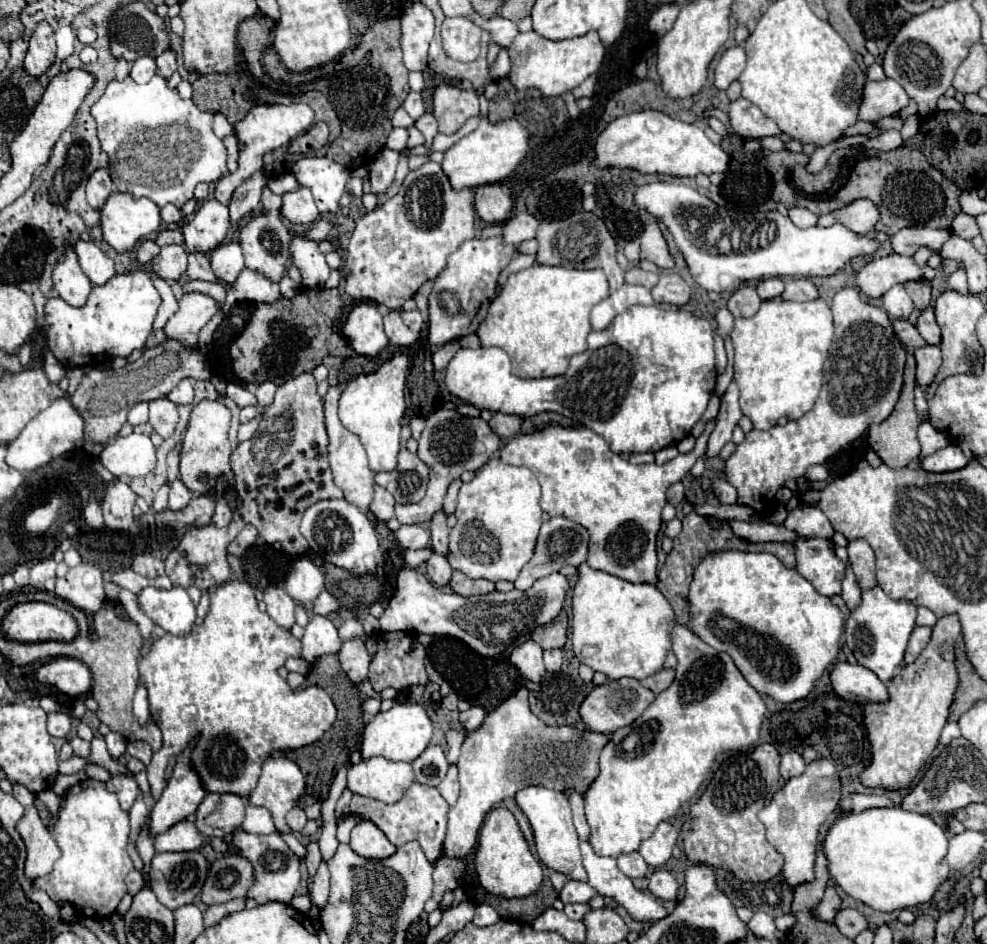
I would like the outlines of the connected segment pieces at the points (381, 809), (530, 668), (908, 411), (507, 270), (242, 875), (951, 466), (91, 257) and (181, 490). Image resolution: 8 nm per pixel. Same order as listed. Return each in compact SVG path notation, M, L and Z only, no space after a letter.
M414 783L404 793L402 801L398 801L394 805L384 805L382 801L368 799L368 797L362 797L362 795L354 795L352 801L350 801L350 811L362 815L364 819L374 821L384 831L384 835L390 839L390 843L396 845L396 847L402 847L408 841L418 841L430 863L436 863L438 857L442 855L442 841L444 841L444 833L446 833L448 805L446 805L444 797L438 793L436 787Z
M526 641L520 647L516 647L510 655L510 663L528 679L538 683L546 669L544 669L544 661L542 661L542 647L536 641Z
M908 351L908 359L906 359L906 369L904 369L904 387L900 393L900 401L894 409L894 413L882 423L882 425L872 425L868 431L868 443L870 447L878 453L878 457L892 469L902 469L906 467L912 459L920 457L920 443L916 439L916 431L920 425L920 417L914 409L914 387L916 387L916 361L912 351Z
M518 255L518 257L514 257L514 259L502 269L502 273L498 275L498 287L496 287L496 293L504 287L508 275L512 275L512 273L516 273L516 271L522 271L522 269L528 269L530 265L534 265L534 255Z
M224 855L210 865L208 879L202 887L202 903L218 905L230 899L244 899L254 883L254 867L242 855Z
M950 443L944 449L940 449L938 453L932 453L930 457L922 459L922 469L932 471L932 473L946 473L946 471L958 471L962 467L966 467L970 463L970 459L964 455L964 451Z
M78 241L76 255L78 255L78 263L80 263L82 271L86 273L86 277L90 279L92 285L104 285L106 281L110 281L116 275L114 259L104 255L100 249L96 249L96 245L92 241L90 243Z
M174 481L170 485L170 501L168 501L168 509L172 511L180 511L188 505L192 493L186 489L186 485L182 485L182 481Z

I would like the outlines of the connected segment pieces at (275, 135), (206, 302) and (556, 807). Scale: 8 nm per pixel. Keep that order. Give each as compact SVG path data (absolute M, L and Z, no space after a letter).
M294 103L294 105L256 105L240 123L236 123L236 137L240 141L238 169L234 173L222 177L216 183L214 197L222 205L228 205L234 189L238 185L242 185L246 179L250 179L256 171L262 169L262 157L264 157L264 153L290 143L294 137L306 133L312 125L314 125L314 111L306 103Z
M186 293L180 299L180 309L168 319L164 331L166 337L182 341L186 347L198 347L200 329L220 311L216 299L204 293Z
M526 787L516 793L516 803L520 809L526 813L532 829L534 829L534 839L536 839L536 849L540 855L540 861L558 871L568 875L570 879L576 881L586 881L586 869L582 865L582 855L580 855L580 843L578 835L572 823L572 809L568 803L568 797L564 793L558 793L554 789L546 787Z

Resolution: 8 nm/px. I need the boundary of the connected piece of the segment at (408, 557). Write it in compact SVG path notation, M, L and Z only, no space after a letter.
M430 547L420 549L420 551L404 551L404 561L406 561L408 567L416 569L418 565L426 563L426 561L430 559L430 555L432 555L432 549L430 549Z

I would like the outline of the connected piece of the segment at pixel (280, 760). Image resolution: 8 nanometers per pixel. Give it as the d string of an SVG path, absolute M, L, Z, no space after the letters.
M268 757L262 765L260 781L248 797L248 803L266 807L272 813L274 827L282 833L290 833L284 817L296 805L302 791L304 775L300 773L298 765L288 757Z

